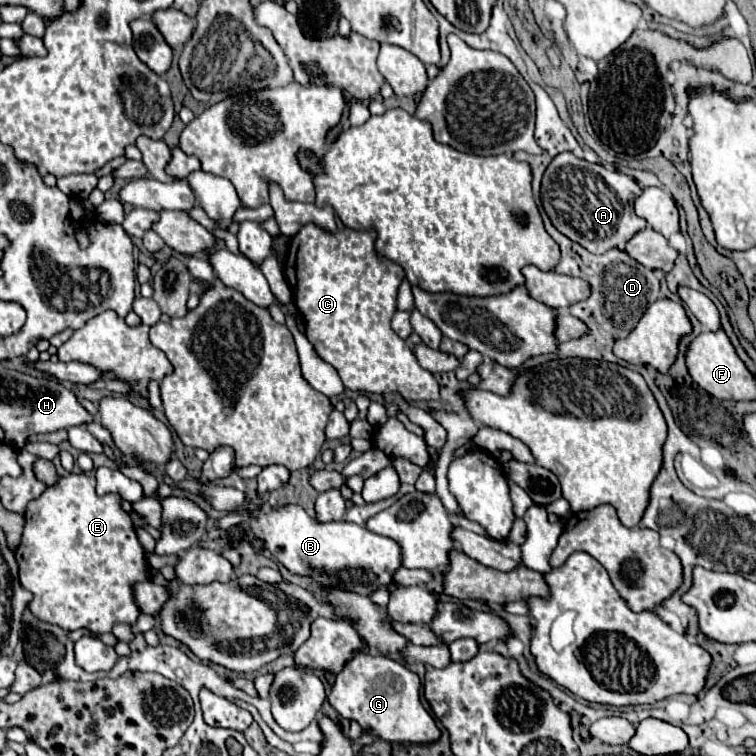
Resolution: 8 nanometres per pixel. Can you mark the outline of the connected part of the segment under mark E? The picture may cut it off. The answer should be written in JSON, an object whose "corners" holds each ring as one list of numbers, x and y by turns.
{"corners":[[68,474,32,500,24,514,26,528,16,548,16,560,20,566,20,584,32,594,28,602,32,616,64,630,86,628,94,634,106,634,120,622,136,622,140,608,134,598,134,584,150,580,152,574,146,562,146,550,136,536,132,520,120,506,122,498,118,494,98,496,94,488,96,478,92,474]]}

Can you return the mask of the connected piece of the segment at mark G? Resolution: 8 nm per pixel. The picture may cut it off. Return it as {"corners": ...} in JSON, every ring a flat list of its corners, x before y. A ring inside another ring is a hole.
{"corners":[[362,652,352,658,336,676,328,702,340,716,358,722,362,730,368,730,372,736,386,742,406,746,430,744,440,738,440,730,434,718,424,710,420,702,420,678,400,662,380,654,372,656]]}

